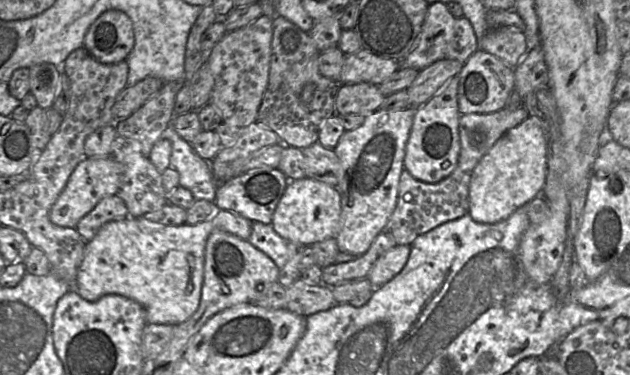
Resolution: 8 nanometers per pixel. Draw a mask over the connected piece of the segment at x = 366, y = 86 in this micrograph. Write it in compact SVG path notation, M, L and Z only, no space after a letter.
M371 83L339 84L335 112L337 115L371 114L380 109L385 97L379 87Z

